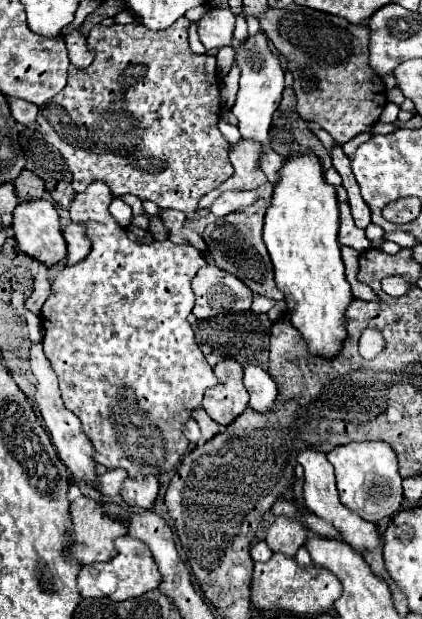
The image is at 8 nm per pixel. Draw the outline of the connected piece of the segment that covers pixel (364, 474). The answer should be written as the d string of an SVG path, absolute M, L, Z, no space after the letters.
M351 442L327 452L327 460L335 468L339 500L343 506L359 514L363 520L377 524L383 518L391 518L403 500L401 476L397 468L397 456L385 442Z

